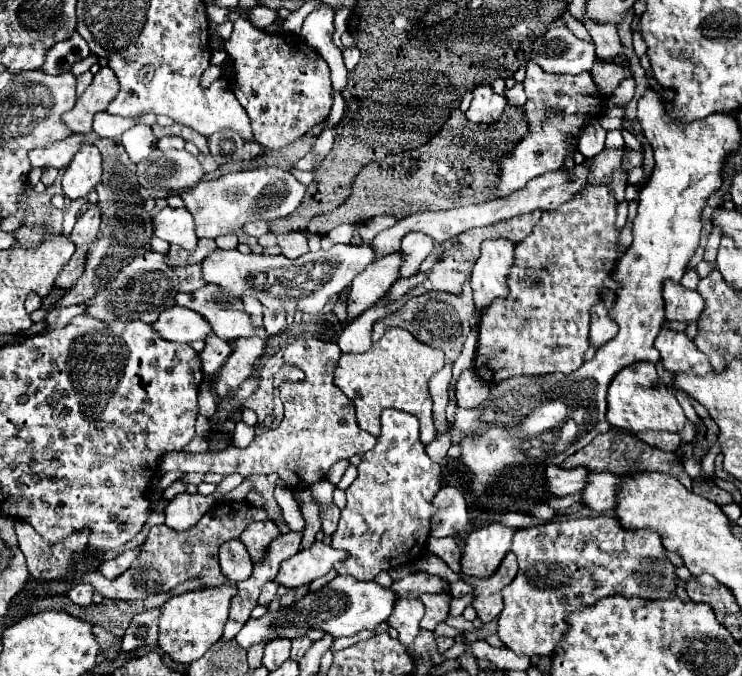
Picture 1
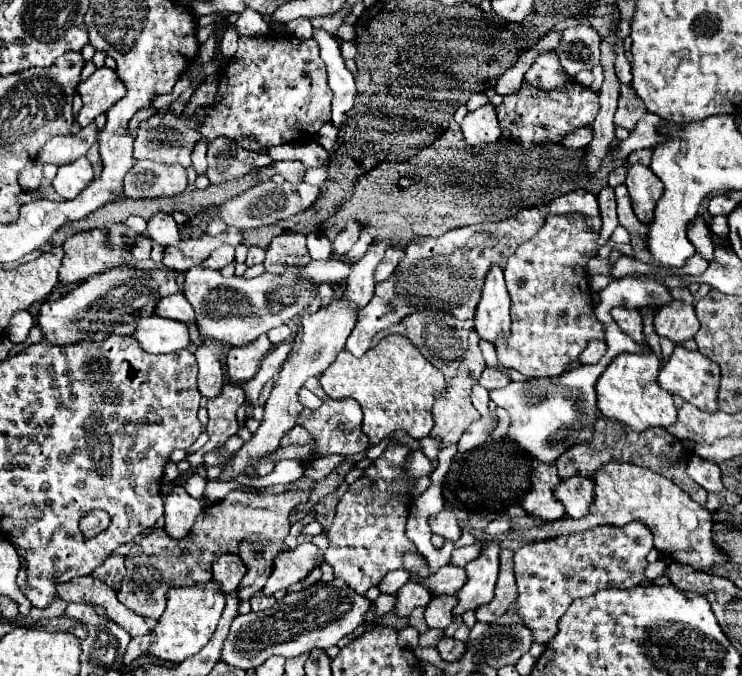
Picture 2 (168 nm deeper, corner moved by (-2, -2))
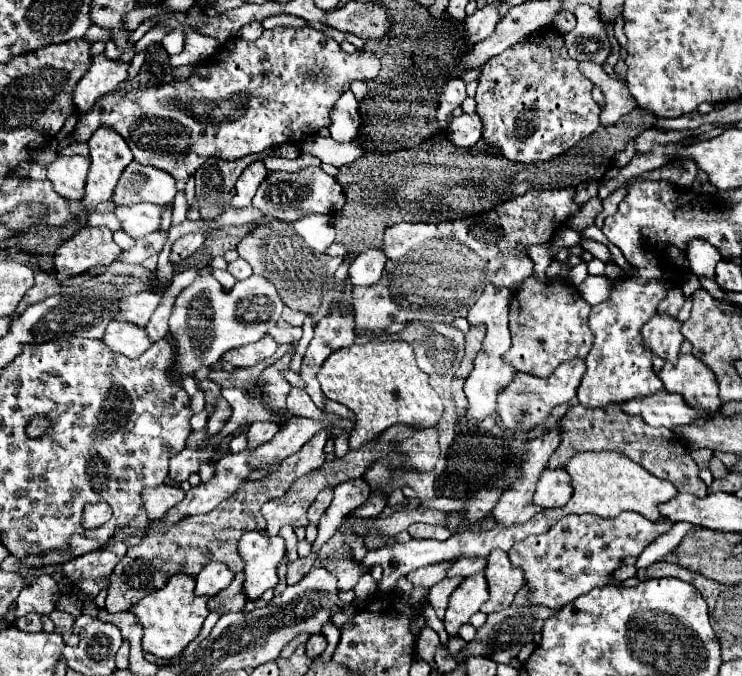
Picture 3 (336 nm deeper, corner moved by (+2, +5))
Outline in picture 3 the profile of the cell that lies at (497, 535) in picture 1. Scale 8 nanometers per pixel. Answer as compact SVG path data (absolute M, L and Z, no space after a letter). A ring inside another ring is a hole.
M476 573L452 593L446 617L444 617L444 627L450 637L458 635L458 629L464 623L470 623L470 617L480 611L480 605L488 601L488 585L484 579L484 573Z

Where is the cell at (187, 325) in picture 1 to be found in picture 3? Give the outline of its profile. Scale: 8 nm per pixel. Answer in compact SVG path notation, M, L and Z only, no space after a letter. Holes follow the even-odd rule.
M120 321L108 323L102 341L104 345L108 345L108 349L124 357L140 357L152 345L152 341L148 339L142 327L136 327L132 323L120 323Z

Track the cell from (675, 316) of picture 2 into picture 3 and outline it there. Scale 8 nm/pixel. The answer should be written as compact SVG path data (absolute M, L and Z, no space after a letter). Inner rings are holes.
M654 315L644 327L642 327L642 341L644 349L652 351L654 355L662 357L668 363L674 363L680 353L680 345L684 341L684 335L680 333L680 321L668 317L668 315Z

